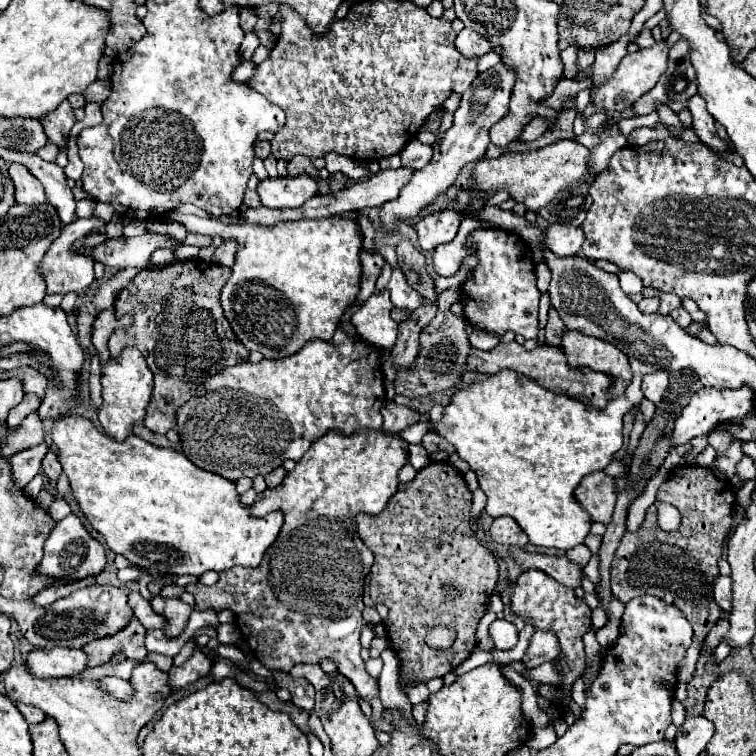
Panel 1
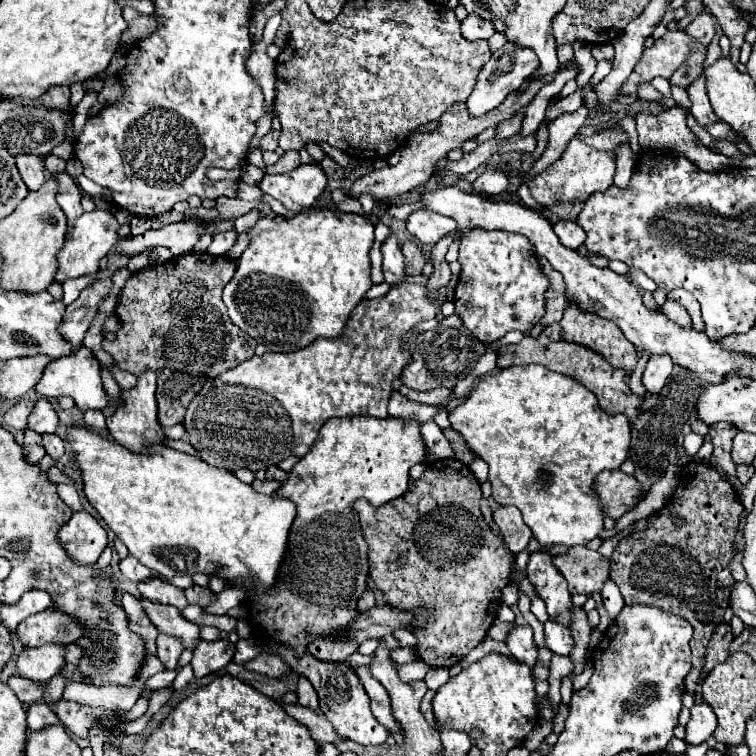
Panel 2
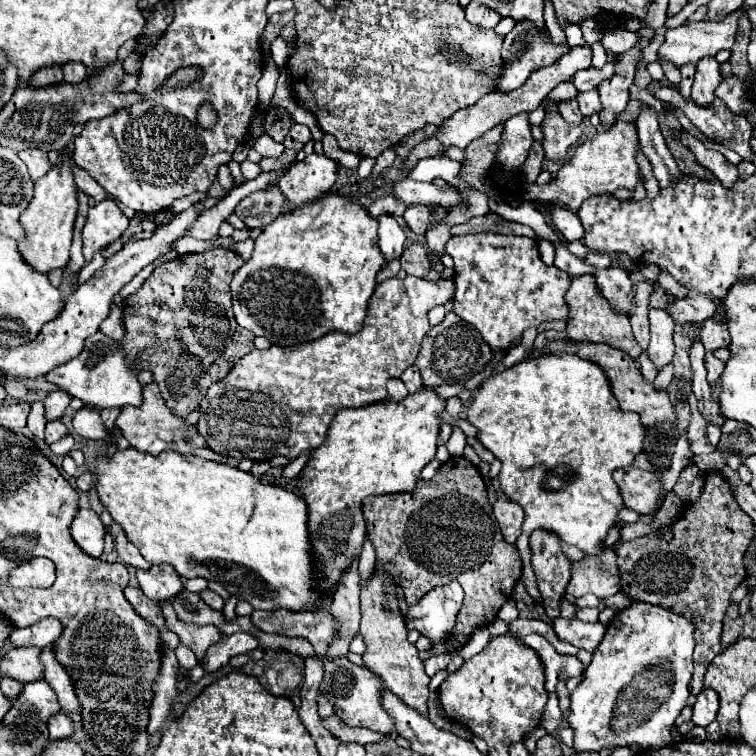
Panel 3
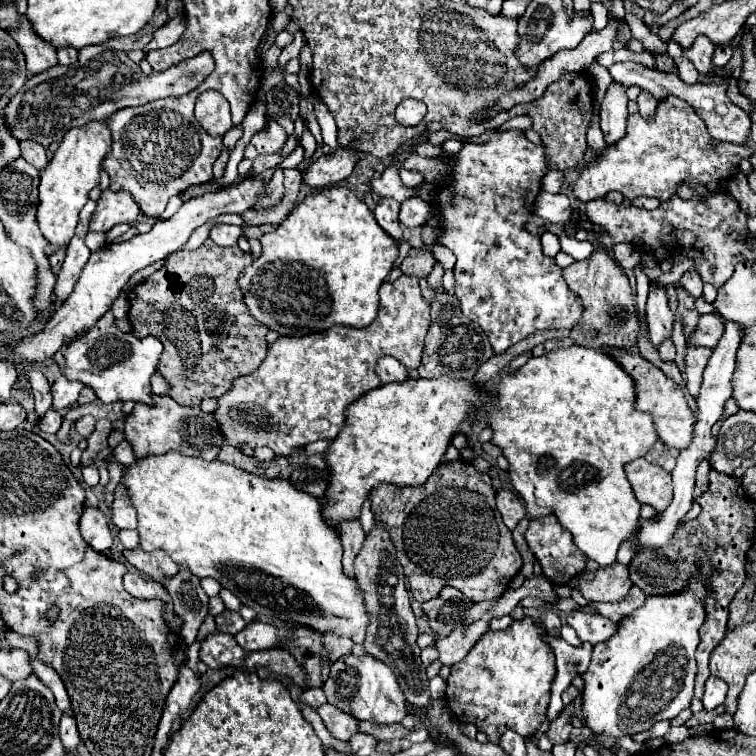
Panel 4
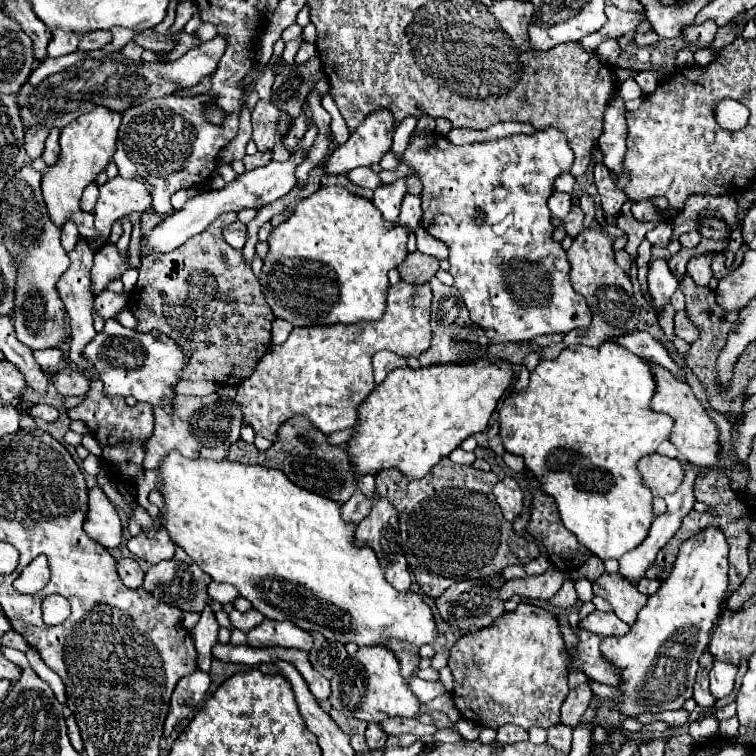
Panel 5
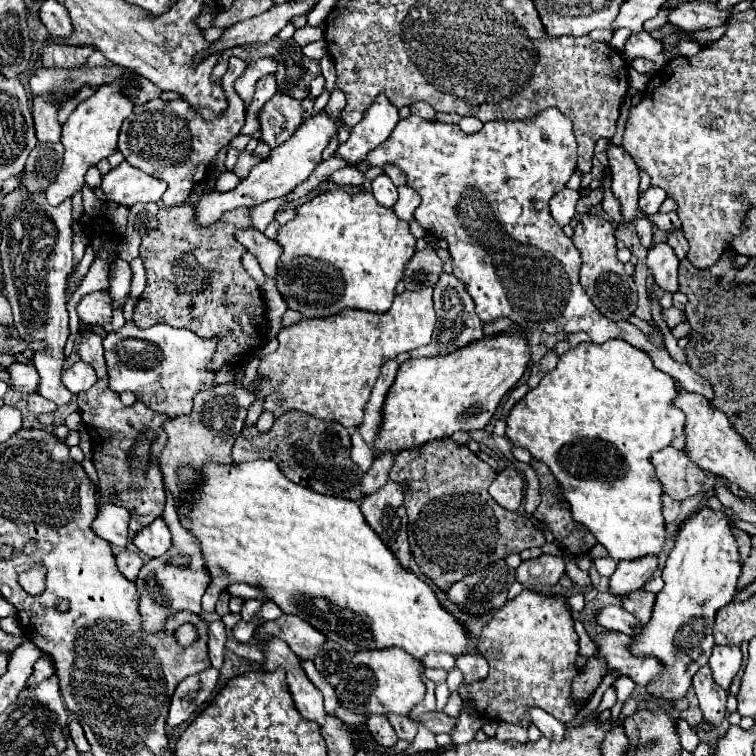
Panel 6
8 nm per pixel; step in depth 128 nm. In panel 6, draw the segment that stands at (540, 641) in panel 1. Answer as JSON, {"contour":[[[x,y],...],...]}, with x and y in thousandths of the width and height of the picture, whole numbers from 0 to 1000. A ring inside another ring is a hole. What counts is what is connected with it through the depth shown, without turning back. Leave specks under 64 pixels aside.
{"contour":[[[820,799],[796,804],[788,812],[788,823],[802,833],[823,836],[823,839],[831,839],[831,841],[841,841],[847,836],[847,831],[849,831],[849,825],[833,810],[828,810]]]}

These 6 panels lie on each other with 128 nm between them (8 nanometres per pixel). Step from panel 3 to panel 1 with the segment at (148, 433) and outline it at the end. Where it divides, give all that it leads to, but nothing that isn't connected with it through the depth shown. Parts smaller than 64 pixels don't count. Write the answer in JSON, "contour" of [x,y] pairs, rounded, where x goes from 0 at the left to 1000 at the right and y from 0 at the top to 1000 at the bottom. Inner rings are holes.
{"contour":[[[169,458],[159,466],[159,471],[146,474],[135,484],[135,534],[130,540],[130,556],[140,574],[146,574],[153,582],[167,582],[169,574],[175,574],[177,558],[188,558],[193,548],[193,537],[198,532],[201,521],[201,492],[193,484],[190,471]]]}

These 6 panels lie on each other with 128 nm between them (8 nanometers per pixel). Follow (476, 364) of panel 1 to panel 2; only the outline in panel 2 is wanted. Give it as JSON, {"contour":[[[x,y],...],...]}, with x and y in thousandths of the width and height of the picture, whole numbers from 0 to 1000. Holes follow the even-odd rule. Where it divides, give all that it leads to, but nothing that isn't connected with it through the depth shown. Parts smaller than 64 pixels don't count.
{"contour":[[[693,444],[688,455],[664,458],[659,463],[659,487],[672,487],[672,484],[683,484],[683,481],[717,481],[725,489],[757,497],[759,503],[767,503],[772,511],[780,513],[780,519],[788,521],[791,534],[794,534],[794,540],[799,540],[799,545],[828,548],[833,556],[841,556],[847,550],[847,537],[849,537],[852,529],[833,519],[825,492],[810,487],[796,471],[788,471],[788,466],[783,466],[772,458],[762,458],[762,455],[754,455],[754,452],[746,452],[746,450],[717,458],[704,444]]]}

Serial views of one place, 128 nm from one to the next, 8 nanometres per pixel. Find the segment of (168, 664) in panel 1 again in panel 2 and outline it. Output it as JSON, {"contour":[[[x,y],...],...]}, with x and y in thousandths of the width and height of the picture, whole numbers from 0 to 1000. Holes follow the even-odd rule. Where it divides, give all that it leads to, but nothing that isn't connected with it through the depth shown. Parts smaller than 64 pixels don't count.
{"contour":[[[74,894],[58,907],[58,921],[63,929],[74,929],[82,921],[82,915],[85,915],[85,894]]]}

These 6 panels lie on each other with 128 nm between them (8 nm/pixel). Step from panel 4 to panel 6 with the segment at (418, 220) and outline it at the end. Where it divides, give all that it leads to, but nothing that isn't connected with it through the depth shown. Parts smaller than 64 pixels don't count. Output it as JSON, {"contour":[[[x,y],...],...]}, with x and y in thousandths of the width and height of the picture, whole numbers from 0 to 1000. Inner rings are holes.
{"contour":[[[540,246],[526,249],[526,257],[529,257],[529,262],[526,262],[524,272],[521,272],[524,286],[529,291],[537,291],[537,294],[548,291],[548,278],[556,272],[556,259],[550,259],[550,251],[545,251]]]}

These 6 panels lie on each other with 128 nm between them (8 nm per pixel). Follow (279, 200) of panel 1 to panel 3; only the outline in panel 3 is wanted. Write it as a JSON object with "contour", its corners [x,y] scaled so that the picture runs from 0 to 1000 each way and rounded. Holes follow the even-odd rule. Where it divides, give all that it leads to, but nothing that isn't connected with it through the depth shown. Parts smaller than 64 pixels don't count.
{"contour":[[[410,204],[399,214],[384,220],[368,241],[357,246],[368,246],[373,259],[389,272],[402,272],[426,257],[431,257],[447,235],[447,217],[431,206]]]}

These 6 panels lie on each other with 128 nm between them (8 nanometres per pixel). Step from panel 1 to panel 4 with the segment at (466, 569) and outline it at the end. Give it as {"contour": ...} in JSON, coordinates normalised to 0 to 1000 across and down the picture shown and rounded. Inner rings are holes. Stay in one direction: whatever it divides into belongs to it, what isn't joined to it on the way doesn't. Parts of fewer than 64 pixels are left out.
{"contour":[[[614,608],[585,611],[579,622],[558,643],[521,643],[503,640],[489,651],[489,667],[497,690],[508,690],[513,706],[519,709],[524,735],[534,751],[534,762],[545,780],[545,788],[553,796],[563,796],[587,775],[606,778],[622,796],[656,794],[661,791],[675,767],[688,757],[690,738],[680,722],[677,704],[667,696],[661,677],[653,664],[651,635],[646,627],[632,624],[624,614]]]}

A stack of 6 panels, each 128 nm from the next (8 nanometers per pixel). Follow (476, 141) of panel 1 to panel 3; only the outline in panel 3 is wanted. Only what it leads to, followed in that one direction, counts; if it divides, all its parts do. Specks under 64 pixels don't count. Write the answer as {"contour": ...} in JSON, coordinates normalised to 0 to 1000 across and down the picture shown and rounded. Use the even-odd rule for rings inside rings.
{"contour":[[[685,29],[680,34],[680,40],[667,50],[667,58],[664,58],[664,77],[667,77],[667,90],[661,95],[661,103],[659,108],[653,111],[653,122],[677,122],[683,116],[688,116],[696,103],[714,87],[725,87],[725,85],[733,85],[743,71],[749,71],[754,66],[754,61],[733,61],[728,56],[728,48],[725,42],[714,42],[709,40],[709,34],[704,29]]]}

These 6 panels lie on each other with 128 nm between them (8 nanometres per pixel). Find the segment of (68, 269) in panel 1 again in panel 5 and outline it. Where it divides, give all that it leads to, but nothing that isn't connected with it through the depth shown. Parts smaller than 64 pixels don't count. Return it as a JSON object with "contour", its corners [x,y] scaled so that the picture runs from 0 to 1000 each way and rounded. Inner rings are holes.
{"contour":[[[148,235],[132,249],[132,262],[124,276],[124,302],[132,319],[118,319],[118,327],[128,333],[136,324],[136,315],[147,308],[148,296],[175,280],[193,280],[198,275],[198,257],[188,238]]]}

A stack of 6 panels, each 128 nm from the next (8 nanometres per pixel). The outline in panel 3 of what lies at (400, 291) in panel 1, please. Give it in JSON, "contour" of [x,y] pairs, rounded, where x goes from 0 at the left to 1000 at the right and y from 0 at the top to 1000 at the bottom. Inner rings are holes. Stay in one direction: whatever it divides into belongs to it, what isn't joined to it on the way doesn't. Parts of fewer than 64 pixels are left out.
{"contour":[[[513,283],[503,286],[500,296],[503,296],[503,302],[500,302],[500,312],[503,312],[500,325],[503,325],[503,333],[511,341],[511,349],[513,349],[513,347],[526,344],[532,339],[537,310],[534,310],[532,299]]]}

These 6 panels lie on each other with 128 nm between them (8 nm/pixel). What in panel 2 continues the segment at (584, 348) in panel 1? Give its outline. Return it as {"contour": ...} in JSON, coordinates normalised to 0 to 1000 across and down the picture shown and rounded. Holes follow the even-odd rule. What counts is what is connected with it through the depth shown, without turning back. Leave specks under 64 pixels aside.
{"contour":[[[754,402],[746,410],[746,421],[741,423],[741,431],[743,431],[743,447],[749,452],[759,452],[759,455],[767,455],[767,458],[775,458],[775,460],[791,466],[794,471],[799,471],[799,476],[804,476],[804,481],[825,489],[825,495],[836,495],[836,489],[841,487],[841,479],[844,479],[841,460],[825,447],[820,434],[815,429],[810,429],[807,423],[799,423],[780,413],[767,413],[762,402]]]}

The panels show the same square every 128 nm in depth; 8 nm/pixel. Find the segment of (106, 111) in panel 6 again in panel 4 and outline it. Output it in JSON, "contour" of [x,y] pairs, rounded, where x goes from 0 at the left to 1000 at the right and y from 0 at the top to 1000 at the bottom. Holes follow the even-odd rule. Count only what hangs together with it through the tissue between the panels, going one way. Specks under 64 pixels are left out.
{"contour":[[[119,161],[108,169],[95,169],[79,188],[63,220],[56,225],[50,246],[53,267],[48,278],[48,294],[53,307],[58,310],[58,317],[63,317],[63,339],[77,333],[79,328],[87,328],[95,317],[98,302],[103,296],[103,283],[116,267],[116,254],[130,243],[132,214],[138,212],[138,204],[143,204],[146,190],[146,175],[135,161]],[[118,306],[114,315],[112,321],[120,333],[126,333],[131,328],[139,325],[140,320],[140,311],[142,308],[136,307],[122,307]]]}

